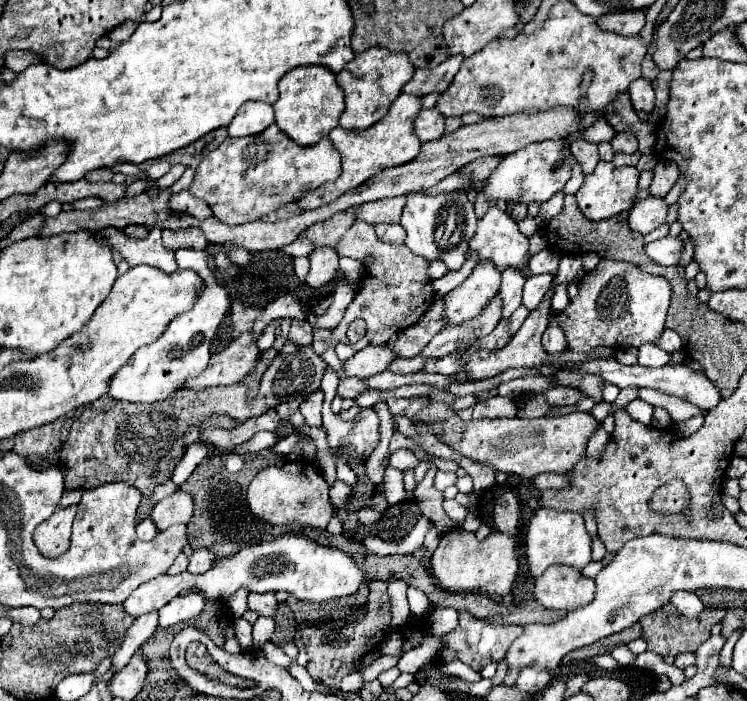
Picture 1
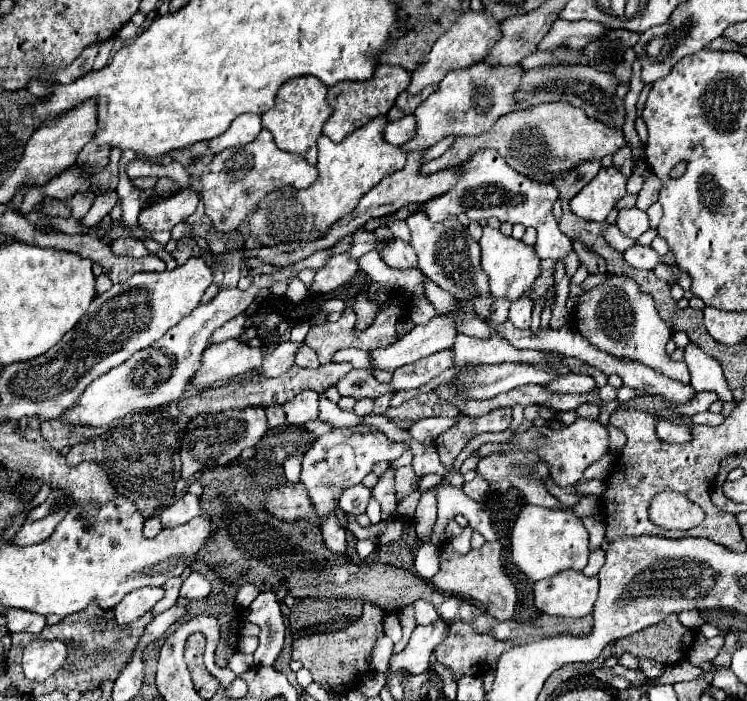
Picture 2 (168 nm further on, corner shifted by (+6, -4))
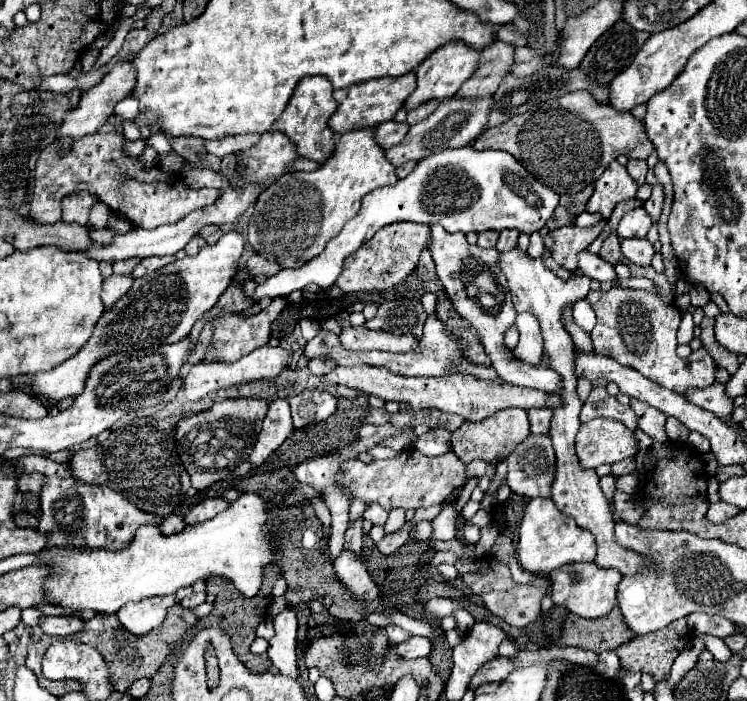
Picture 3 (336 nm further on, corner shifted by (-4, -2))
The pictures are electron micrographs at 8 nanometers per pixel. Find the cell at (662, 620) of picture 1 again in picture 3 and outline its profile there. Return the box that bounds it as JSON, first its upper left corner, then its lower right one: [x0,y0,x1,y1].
[614,618,694,682]

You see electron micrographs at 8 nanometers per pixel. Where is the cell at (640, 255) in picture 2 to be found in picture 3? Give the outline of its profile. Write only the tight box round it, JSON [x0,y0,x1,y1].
[622,238,654,266]

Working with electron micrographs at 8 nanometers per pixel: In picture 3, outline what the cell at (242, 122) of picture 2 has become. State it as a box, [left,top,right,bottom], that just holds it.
[206,134,260,156]

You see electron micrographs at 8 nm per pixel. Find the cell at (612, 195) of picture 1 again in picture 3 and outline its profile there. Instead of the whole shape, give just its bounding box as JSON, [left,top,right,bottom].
[586,160,638,220]

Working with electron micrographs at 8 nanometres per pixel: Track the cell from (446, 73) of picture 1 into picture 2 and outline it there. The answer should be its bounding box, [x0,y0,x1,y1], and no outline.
[396,86,436,114]

